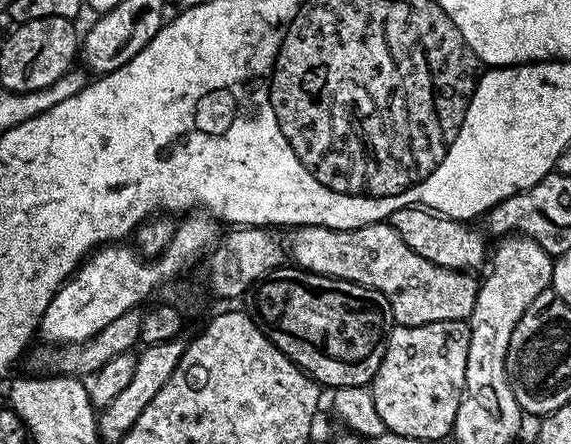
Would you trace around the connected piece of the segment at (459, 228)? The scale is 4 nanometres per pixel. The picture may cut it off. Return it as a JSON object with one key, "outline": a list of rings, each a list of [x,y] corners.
{"outline":[[[412,204],[392,212],[387,222],[401,235],[403,242],[407,242],[411,250],[415,250],[415,254],[427,258],[427,262],[435,262],[435,266],[450,268],[456,272],[472,273],[477,270],[473,268],[479,267],[481,263],[482,265],[486,263],[486,233],[480,227],[479,229],[473,228],[477,226],[470,226],[464,220],[453,220],[443,215],[442,212],[436,212],[434,208]]]}

